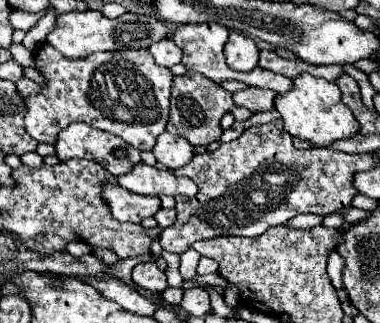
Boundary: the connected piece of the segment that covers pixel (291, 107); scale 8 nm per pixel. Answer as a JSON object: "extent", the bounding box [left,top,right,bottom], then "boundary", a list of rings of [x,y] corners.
{"extent":[275,74,359,148],"boundary":[[[301,74],[293,80],[295,90],[289,94],[277,94],[275,110],[283,118],[283,128],[295,138],[309,142],[313,148],[329,148],[335,140],[351,138],[359,132],[359,122],[353,112],[341,102],[341,92],[335,82],[315,78],[311,74]]]}

